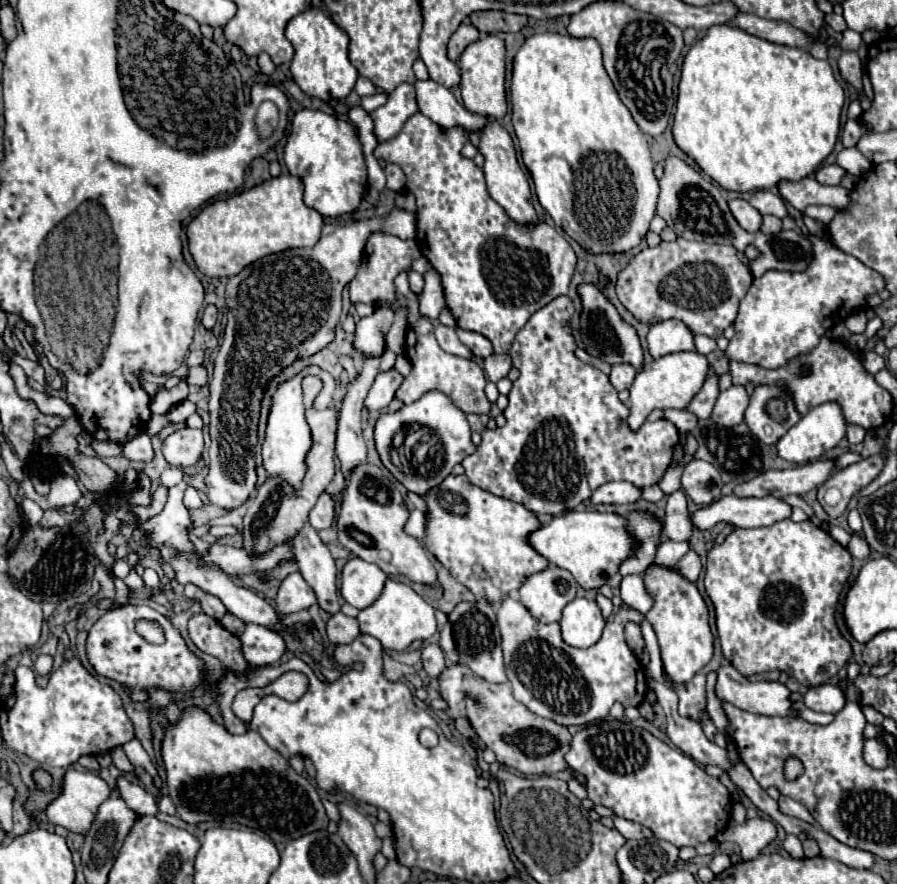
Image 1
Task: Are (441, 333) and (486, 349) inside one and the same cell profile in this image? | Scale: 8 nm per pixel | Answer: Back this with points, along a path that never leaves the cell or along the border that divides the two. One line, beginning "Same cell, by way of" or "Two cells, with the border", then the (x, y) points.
Two cells, with the border (456, 330), (458, 338), (465, 345), (467, 345), (469, 349), (473, 350), (473, 353), (475, 354), (475, 359)

